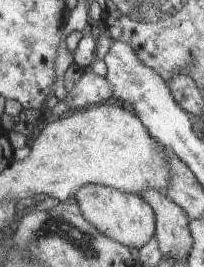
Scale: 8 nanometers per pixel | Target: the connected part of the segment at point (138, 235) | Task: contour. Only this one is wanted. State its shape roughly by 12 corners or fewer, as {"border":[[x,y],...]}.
{"border":[[93,184],[75,198],[100,233],[141,249],[156,236],[143,196]]}

